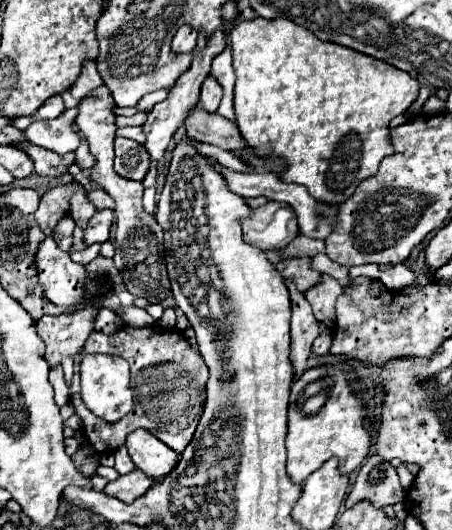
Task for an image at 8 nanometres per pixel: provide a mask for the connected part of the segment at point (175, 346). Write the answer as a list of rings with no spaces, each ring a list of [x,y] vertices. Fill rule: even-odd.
[[[122,327],[112,335],[94,331],[82,347],[82,353],[108,353],[118,355],[130,363],[132,371],[132,391],[134,407],[118,423],[90,423],[90,417],[84,417],[84,403],[78,393],[78,373],[72,379],[70,403],[76,409],[76,415],[82,419],[82,433],[96,453],[114,453],[124,445],[126,437],[136,429],[148,429],[162,443],[174,451],[184,451],[192,441],[192,435],[198,427],[204,403],[206,403],[206,381],[208,367],[198,351],[192,355],[192,347],[186,343],[180,331],[160,329],[160,327]]]

